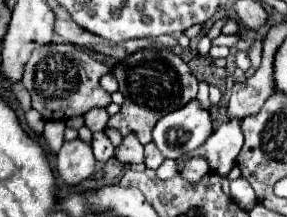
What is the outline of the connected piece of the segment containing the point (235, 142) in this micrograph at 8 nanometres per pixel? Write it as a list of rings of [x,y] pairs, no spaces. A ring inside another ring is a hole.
[[[231,119],[224,122],[218,130],[214,130],[214,134],[196,154],[208,158],[212,172],[226,176],[234,168],[234,158],[238,156],[243,144],[241,120]]]

